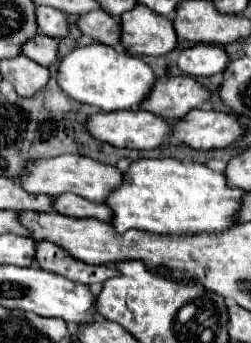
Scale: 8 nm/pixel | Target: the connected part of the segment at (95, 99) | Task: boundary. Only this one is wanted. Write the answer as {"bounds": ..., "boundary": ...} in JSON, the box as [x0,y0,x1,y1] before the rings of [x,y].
{"bounds":[59,43,157,111],"boundary":[[[103,43],[73,49],[59,65],[59,85],[75,101],[99,107],[101,111],[119,111],[139,107],[157,83],[153,69],[139,57],[117,51]]]}

